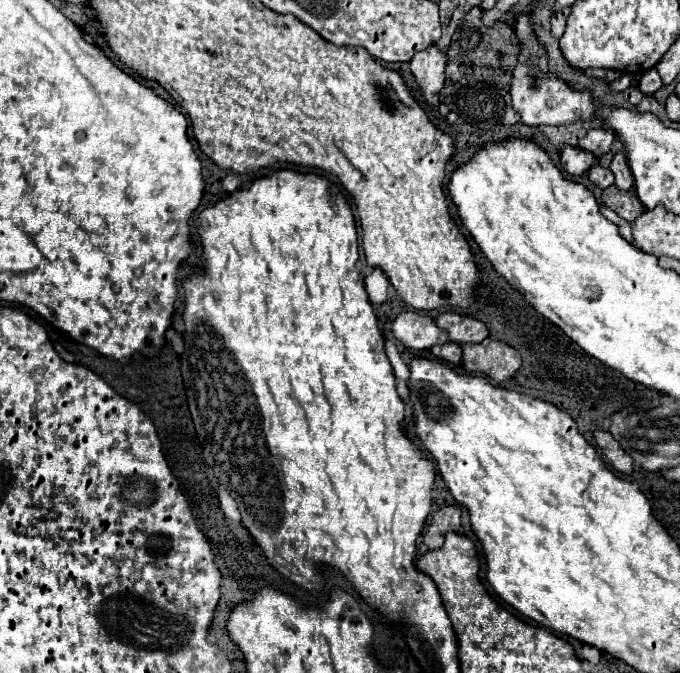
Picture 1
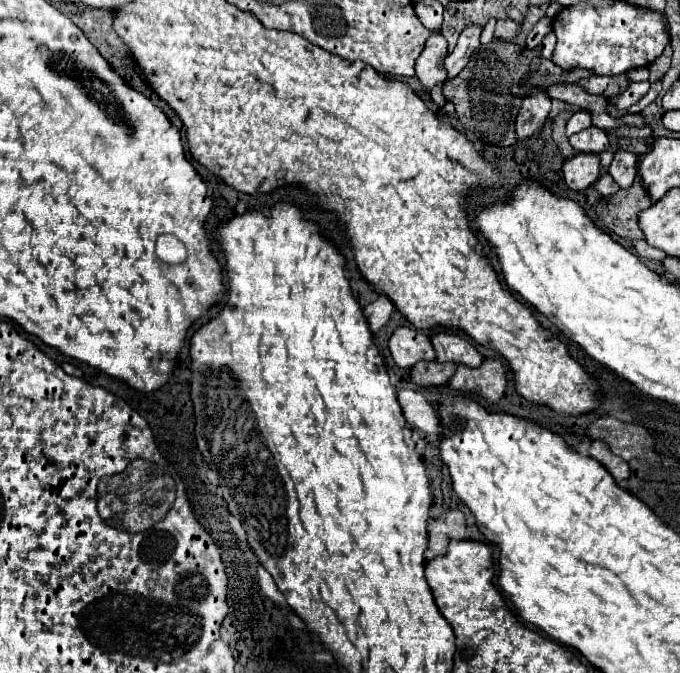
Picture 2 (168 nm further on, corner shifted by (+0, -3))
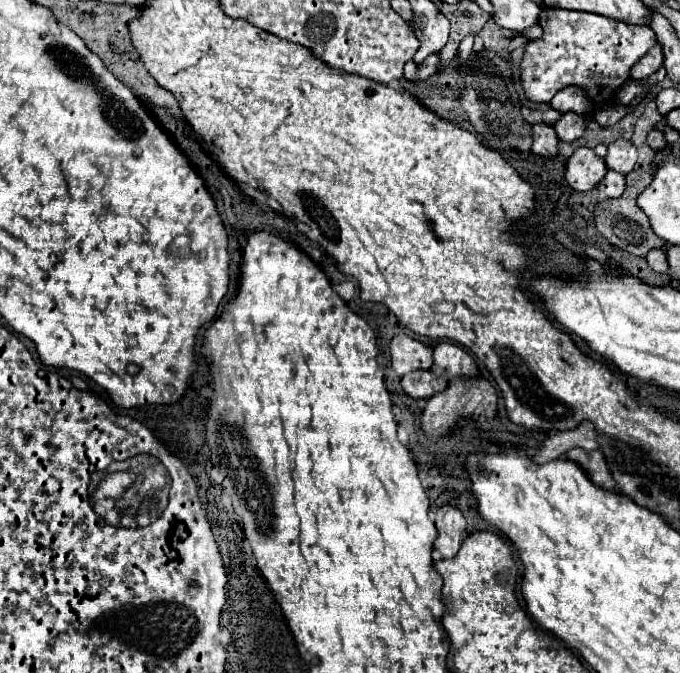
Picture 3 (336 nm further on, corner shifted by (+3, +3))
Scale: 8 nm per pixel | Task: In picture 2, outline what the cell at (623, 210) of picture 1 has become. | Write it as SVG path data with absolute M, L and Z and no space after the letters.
M636 177L630 189L620 189L616 195L602 197L596 207L596 219L602 229L620 235L626 241L634 241L642 237L638 227L638 213L650 205L652 201L648 199L640 177Z

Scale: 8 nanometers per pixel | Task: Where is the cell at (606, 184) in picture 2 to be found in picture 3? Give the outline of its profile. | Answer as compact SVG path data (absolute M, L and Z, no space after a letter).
M609 169L607 175L605 175L605 179L599 183L597 189L603 195L607 195L607 197L621 197L623 195L623 189L625 189L625 175Z

